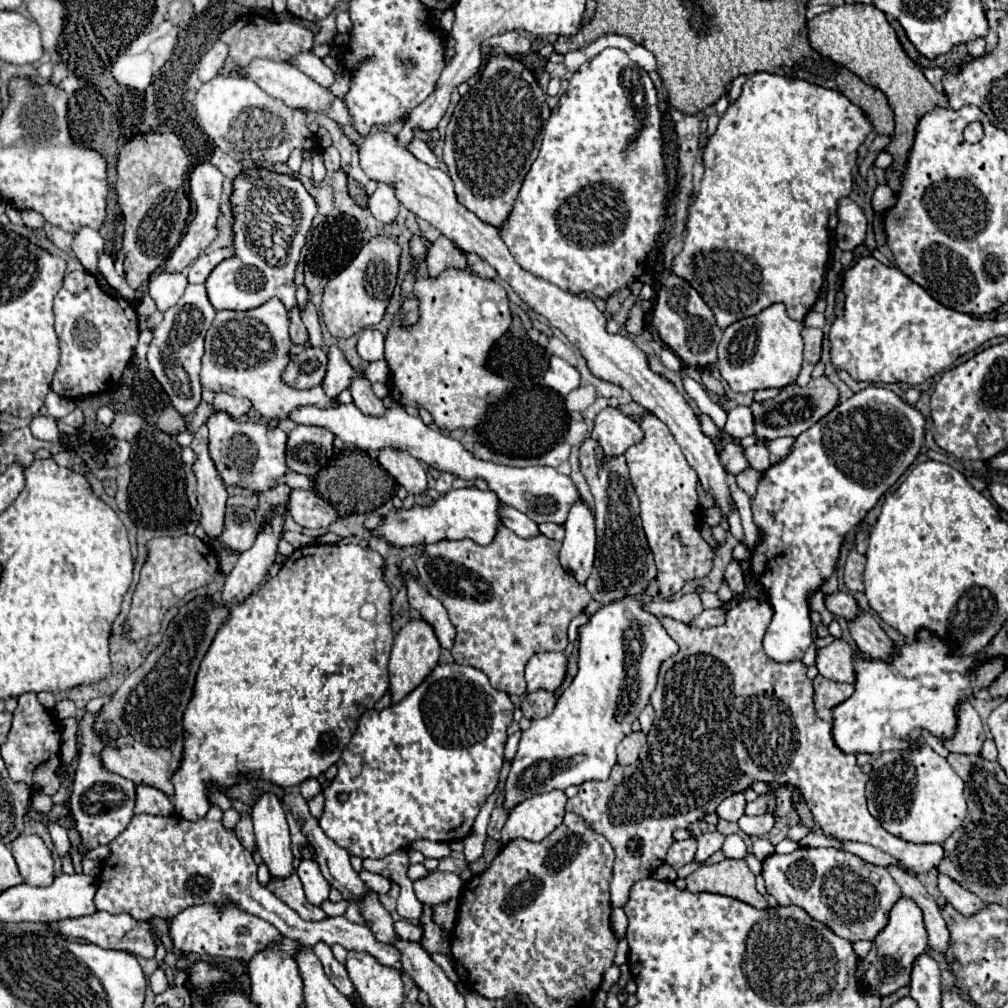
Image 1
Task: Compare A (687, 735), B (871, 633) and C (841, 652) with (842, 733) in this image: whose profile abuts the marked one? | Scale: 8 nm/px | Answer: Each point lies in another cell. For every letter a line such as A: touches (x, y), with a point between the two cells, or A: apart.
A: touches (839, 746)
B: touches (878, 660)
C: touches (854, 669)

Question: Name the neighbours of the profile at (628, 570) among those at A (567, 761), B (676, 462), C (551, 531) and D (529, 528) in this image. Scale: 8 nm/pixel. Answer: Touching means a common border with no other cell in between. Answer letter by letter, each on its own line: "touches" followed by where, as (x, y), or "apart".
A: touches (616, 600)
B: touches (640, 517)
C: apart
D: apart

